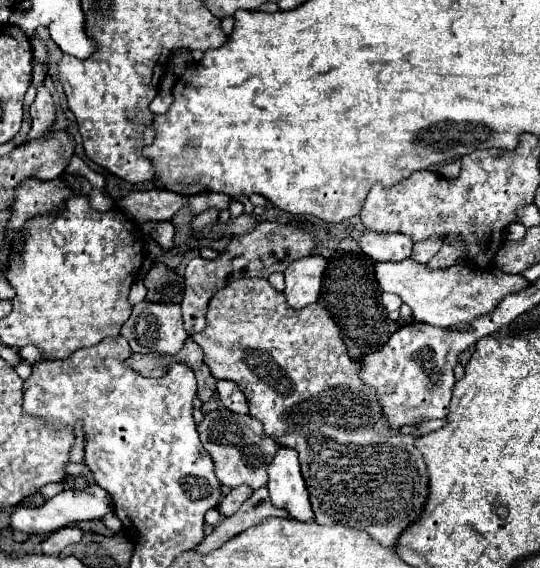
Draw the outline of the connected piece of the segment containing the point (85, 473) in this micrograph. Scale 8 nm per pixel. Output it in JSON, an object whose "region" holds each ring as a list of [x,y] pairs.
{"region":[[[70,462],[66,466],[66,473],[67,475],[73,476],[73,477],[78,477],[78,476],[85,477],[89,481],[89,484],[94,485],[93,482],[95,481],[94,481],[93,474],[84,463]]]}

